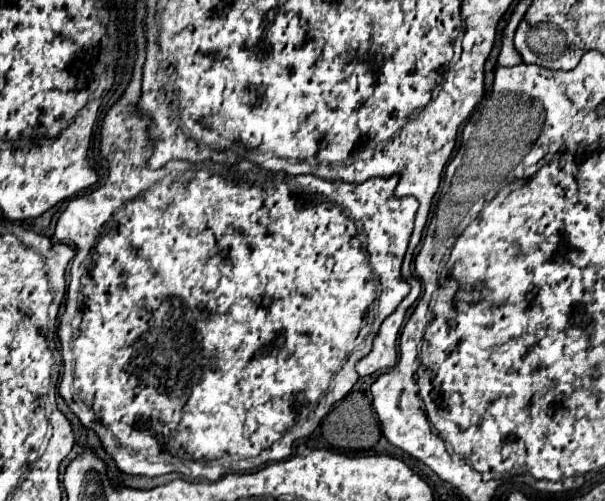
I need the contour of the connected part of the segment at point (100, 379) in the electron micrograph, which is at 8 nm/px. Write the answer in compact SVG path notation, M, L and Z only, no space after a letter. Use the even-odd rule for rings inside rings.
M132 81L126 87L126 91L122 93L122 97L118 99L118 103L114 103L112 109L104 117L102 137L100 137L100 153L102 153L102 157L110 165L108 181L100 189L96 189L96 193L88 193L86 197L72 199L68 203L68 207L64 209L64 213L60 215L58 225L56 225L56 233L54 233L56 239L62 241L62 243L64 241L72 243L78 249L78 253L88 253L94 247L92 253L88 253L88 261L84 261L84 269L80 269L80 293L68 293L66 311L64 311L64 317L62 317L62 325L58 329L62 367L64 367L62 379L60 379L60 395L64 397L68 407L78 415L82 425L86 425L86 427L96 431L96 421L100 421L120 441L120 443L116 443L116 441L112 441L112 443L110 441L102 441L102 445L114 457L116 467L122 473L146 475L146 477L166 475L170 471L178 471L178 461L156 461L156 459L172 459L172 457L174 459L182 459L182 461L190 459L190 457L194 461L202 461L202 459L204 461L220 461L220 463L232 463L234 461L230 465L230 469L212 467L212 465L202 461L200 475L204 475L206 479L216 479L220 473L250 471L250 469L256 469L256 467L260 467L264 463L270 463L270 461L282 461L282 459L286 459L290 455L292 441L298 439L298 437L308 435L304 431L290 429L298 421L300 413L306 411L306 415L308 415L308 413L312 413L316 409L310 415L308 421L320 421L328 413L332 403L342 399L352 389L352 385L356 383L358 373L354 369L354 363L360 357L364 357L364 353L368 353L370 347L358 349L354 353L350 353L350 351L356 349L356 345L358 345L356 339L358 339L358 333L362 329L362 321L364 321L364 317L368 313L368 307L376 299L376 279L378 279L378 293L380 293L380 297L378 297L378 315L374 319L374 333L376 333L376 327L388 315L392 315L396 311L396 307L402 303L402 299L410 293L408 283L404 283L404 279L400 275L400 265L402 265L404 253L406 253L408 243L410 243L412 225L414 225L414 213L418 209L418 201L414 197L402 197L402 199L394 197L394 187L396 187L396 181L398 181L396 177L392 177L392 179L374 177L374 179L368 179L368 181L364 181L360 185L332 183L332 197L324 197L322 193L318 193L316 181L314 183L312 181L292 181L292 175L272 173L272 171L260 169L258 165L254 165L250 161L242 161L242 163L238 163L234 167L226 167L226 165L212 163L212 161L186 163L186 161L172 160L162 169L158 169L158 171L144 169L144 157L148 157L150 145L148 145L148 131L146 131L148 121L144 121L138 113L134 113L134 105L138 101L138 95L140 95L140 83ZM356 223L362 227L362 233L366 233L366 251L368 251L368 257L364 253L364 247L360 245L360 241L364 241L364 237L360 237L360 233L356 233ZM338 369L340 369L340 373L338 373L338 385L334 385L334 389L328 395L324 395L330 389L332 377L336 375Z

